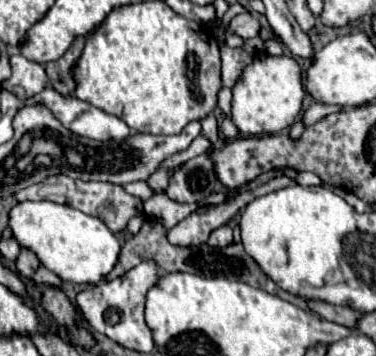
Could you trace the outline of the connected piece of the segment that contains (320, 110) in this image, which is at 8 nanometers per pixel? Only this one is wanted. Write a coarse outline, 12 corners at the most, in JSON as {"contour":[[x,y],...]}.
{"contour":[[311,104],[303,114],[303,126],[339,112],[339,106]]}

